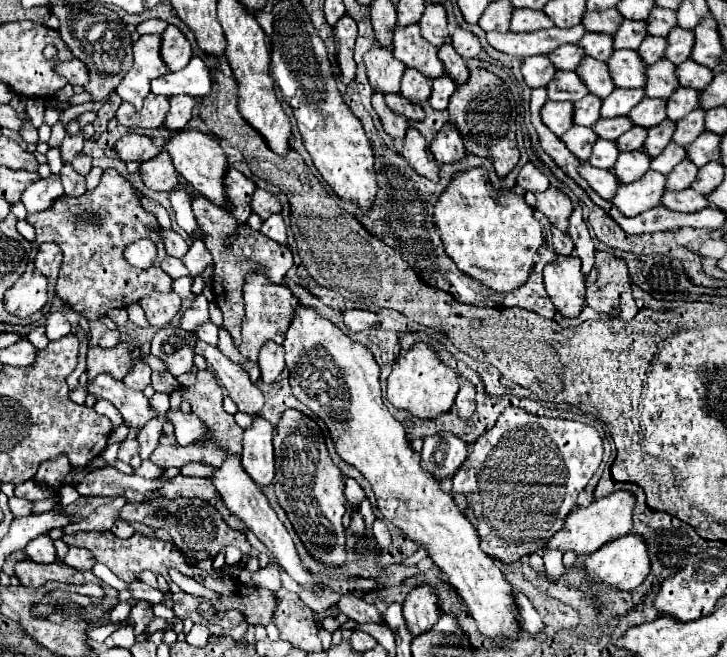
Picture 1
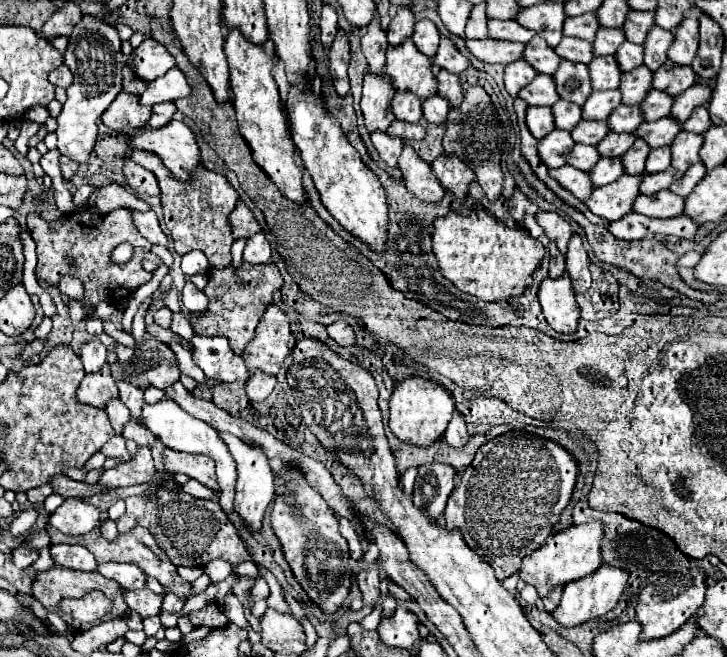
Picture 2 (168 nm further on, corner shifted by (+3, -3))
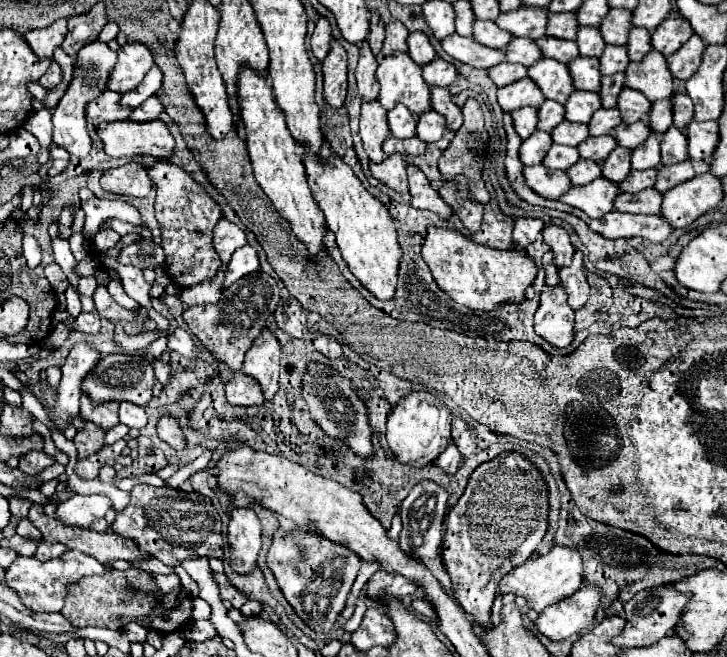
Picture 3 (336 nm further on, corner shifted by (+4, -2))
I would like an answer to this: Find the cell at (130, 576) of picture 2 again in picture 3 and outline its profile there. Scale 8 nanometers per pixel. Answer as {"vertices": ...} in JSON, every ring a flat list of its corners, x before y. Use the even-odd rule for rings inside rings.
{"vertices":[[69,550,61,558,47,560,47,562,19,556,19,560,15,560,11,564,11,568,7,570,5,580,7,580,7,586,11,586,15,592,19,592,21,602,29,610,33,610,33,612,59,612,63,608,63,600,65,600,69,582,77,582,83,576,103,576,107,572,113,572,113,570,79,550]]}

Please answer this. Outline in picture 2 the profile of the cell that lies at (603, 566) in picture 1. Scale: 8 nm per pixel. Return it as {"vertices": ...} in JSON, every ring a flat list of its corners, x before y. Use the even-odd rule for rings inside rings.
{"vertices":[[602,565,596,573,582,577,580,581,572,581,564,587,560,605,552,611,552,617,556,619,556,623,560,627,576,627,576,625,588,623,588,621,608,613,610,609,614,609,614,605,618,603,618,599,622,597,624,589,626,589,626,583,628,583,628,573]]}

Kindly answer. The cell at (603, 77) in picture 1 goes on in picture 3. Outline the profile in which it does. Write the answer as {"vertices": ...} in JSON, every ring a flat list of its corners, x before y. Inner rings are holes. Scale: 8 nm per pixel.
{"vertices":[[543,58,529,66,527,76,541,88,545,98,557,100,559,104,565,104,567,96,571,96,575,90,575,84,571,84,571,72,567,72,567,64,559,64,551,58]]}

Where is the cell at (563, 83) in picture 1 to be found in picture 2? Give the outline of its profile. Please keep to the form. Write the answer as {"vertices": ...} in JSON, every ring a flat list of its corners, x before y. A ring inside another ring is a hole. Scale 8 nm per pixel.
{"vertices":[[540,73,524,89,520,89,518,97,524,99,528,105,542,105,542,107,552,107,560,99,556,97,556,85,552,85,552,77]]}

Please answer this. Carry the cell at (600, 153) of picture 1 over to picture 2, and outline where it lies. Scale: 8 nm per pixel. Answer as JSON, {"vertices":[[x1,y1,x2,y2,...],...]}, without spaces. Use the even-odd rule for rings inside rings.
{"vertices":[[574,145,572,151,566,157,566,165,572,165,580,171,588,171,592,169,592,165,600,159,600,155,596,153,596,147,592,145]]}

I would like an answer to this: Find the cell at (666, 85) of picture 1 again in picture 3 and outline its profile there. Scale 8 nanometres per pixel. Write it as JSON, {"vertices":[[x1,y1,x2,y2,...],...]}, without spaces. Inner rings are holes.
{"vertices":[[623,72,613,74,613,76,603,76,603,86,601,86,601,102,603,108,615,108,619,92,623,90]]}

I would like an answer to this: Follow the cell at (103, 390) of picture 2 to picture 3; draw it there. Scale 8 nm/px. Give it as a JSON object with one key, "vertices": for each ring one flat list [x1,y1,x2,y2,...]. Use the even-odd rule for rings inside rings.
{"vertices":[[87,394,81,396,81,416,85,420,99,424,103,430,113,428,119,422,117,412,119,412,119,402,115,400,111,404,91,404,91,398]]}

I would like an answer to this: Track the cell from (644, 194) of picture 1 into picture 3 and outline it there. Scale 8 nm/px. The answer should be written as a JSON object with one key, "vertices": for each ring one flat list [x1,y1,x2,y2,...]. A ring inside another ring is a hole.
{"vertices":[[599,178,591,184,571,188,559,200,583,210,591,218,601,218,615,210,615,196,619,196,619,184,611,184,609,180]]}

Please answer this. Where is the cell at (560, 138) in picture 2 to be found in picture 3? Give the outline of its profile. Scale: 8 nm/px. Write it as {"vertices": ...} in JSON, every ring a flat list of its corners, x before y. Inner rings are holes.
{"vertices":[[537,130,533,132,527,140,523,140,521,144,521,162,525,166,535,166,535,164,543,164,543,156,547,154,547,148,551,148,551,144,555,144,551,140,551,134,549,132,543,132,543,130]]}

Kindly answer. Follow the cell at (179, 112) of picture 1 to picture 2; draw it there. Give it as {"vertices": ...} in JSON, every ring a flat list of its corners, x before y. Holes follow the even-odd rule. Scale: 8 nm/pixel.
{"vertices":[[160,103,160,105,154,105,154,107,152,107,152,117,150,117,148,125,154,127,154,129,164,127,164,125,172,119,174,111,176,111,176,105,174,105,174,103]]}

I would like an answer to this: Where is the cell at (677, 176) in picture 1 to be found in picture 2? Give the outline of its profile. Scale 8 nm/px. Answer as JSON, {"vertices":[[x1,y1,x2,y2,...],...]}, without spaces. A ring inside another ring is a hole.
{"vertices":[[672,167,660,171,660,173,642,173,642,183,640,183,640,193,642,195,656,195,662,189,668,189,672,181,676,181,680,173]]}

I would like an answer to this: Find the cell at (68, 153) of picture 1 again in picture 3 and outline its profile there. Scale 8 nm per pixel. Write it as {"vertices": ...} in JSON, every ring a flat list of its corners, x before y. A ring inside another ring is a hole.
{"vertices":[[99,40,85,44,75,56,75,68,73,68,73,78,69,82,69,88,53,110,53,142,65,148,75,158,85,158,91,150,91,136,87,132,87,118,85,118,87,100,107,90,107,80,111,68,115,66,115,60,117,60,117,52,109,50,109,46]]}

